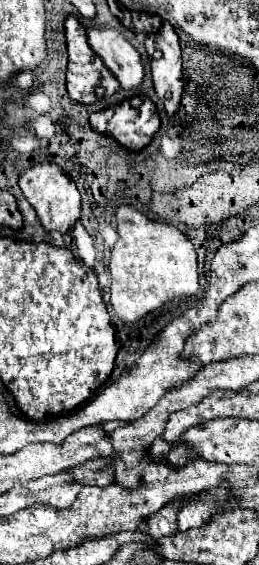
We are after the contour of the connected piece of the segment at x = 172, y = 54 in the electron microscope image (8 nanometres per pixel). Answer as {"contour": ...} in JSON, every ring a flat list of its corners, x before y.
{"contour":[[162,23,158,33,146,37,146,51,154,53,154,43,162,47,162,59,152,59,152,83,156,95,166,107,166,113,176,113,184,89,182,81,182,59,180,59,180,43,174,27,170,23]]}

